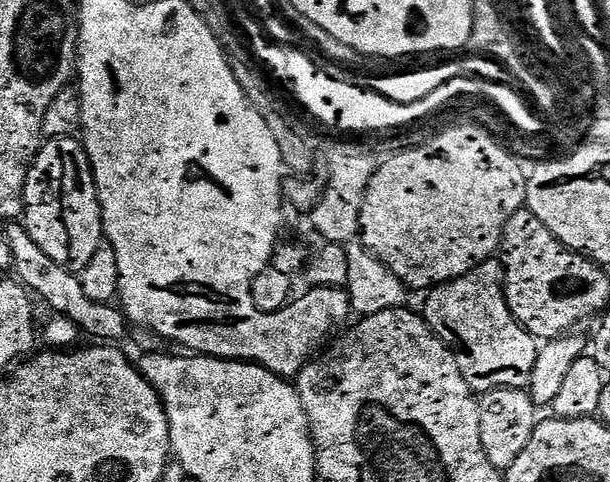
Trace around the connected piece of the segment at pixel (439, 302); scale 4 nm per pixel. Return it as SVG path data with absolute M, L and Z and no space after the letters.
M476 269L454 279L442 283L440 287L432 287L426 292L427 300L423 303L421 314L427 320L427 326L434 331L437 338L447 344L455 356L455 364L459 367L459 376L464 379L472 392L482 393L495 388L526 388L534 369L535 358L539 347L535 339L519 326L518 321L506 307L501 294L501 283L491 271Z

